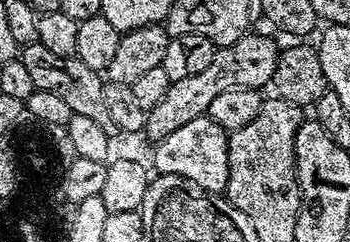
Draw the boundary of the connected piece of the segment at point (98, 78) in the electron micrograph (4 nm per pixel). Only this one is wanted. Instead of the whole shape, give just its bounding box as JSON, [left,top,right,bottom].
[19,41,119,140]

